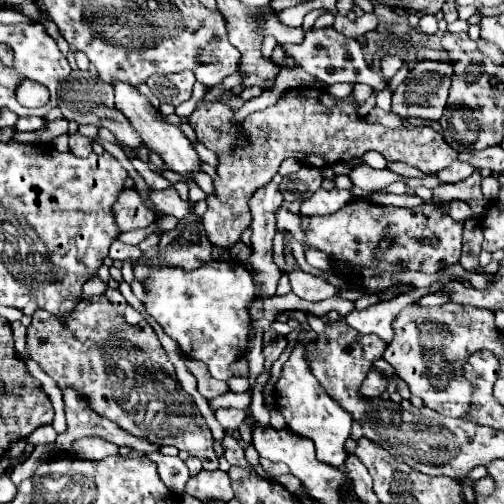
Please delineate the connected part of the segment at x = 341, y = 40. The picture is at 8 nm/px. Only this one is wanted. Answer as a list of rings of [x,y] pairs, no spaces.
[[[326,27],[326,29],[318,29],[318,31],[308,31],[304,41],[298,43],[298,45],[282,45],[284,51],[288,55],[294,57],[294,61],[306,69],[310,75],[318,77],[322,83],[326,85],[334,85],[334,83],[366,83],[370,85],[376,93],[388,89],[388,83],[378,75],[374,73],[366,63],[364,63],[364,55],[362,55],[362,47],[358,45],[356,39],[350,39],[350,37],[344,37],[340,35],[338,31],[334,31],[332,27]]]

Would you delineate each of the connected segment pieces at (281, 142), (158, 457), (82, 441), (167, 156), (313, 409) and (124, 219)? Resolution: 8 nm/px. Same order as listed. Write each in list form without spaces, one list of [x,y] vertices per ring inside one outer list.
[[[303,86],[288,89],[275,105],[249,114],[242,127],[248,145],[236,147],[236,151],[218,157],[214,193],[206,197],[208,211],[202,217],[212,245],[224,247],[224,253],[230,253],[232,245],[240,241],[244,229],[252,221],[248,197],[258,187],[270,183],[278,173],[280,163],[288,157],[302,165],[324,169],[340,161],[360,159],[368,151],[378,151],[388,163],[404,163],[424,173],[442,171],[458,159],[458,153],[432,127],[392,131],[382,125],[368,125],[360,119],[358,105],[350,95],[334,97],[322,88]]]
[[[130,451],[126,457],[154,459],[164,485],[170,491],[174,491],[176,495],[184,493],[184,485],[190,479],[190,475],[188,475],[188,469],[186,469],[186,465],[180,457],[168,457],[168,455],[162,455],[162,453],[140,453],[140,451]]]
[[[83,437],[73,443],[75,455],[82,459],[102,459],[108,455],[118,455],[118,445],[100,437]]]
[[[112,79],[112,87],[114,87],[114,95],[116,95],[116,109],[126,115],[126,119],[132,123],[132,127],[136,127],[138,135],[142,137],[142,141],[144,141],[148,147],[152,147],[152,149],[164,159],[164,163],[166,163],[172,171],[182,173],[182,175],[186,175],[186,177],[192,179],[192,171],[200,169],[200,163],[202,163],[202,161],[198,159],[198,155],[196,155],[192,143],[186,139],[186,135],[184,135],[178,127],[166,123],[164,117],[160,117],[160,113],[150,105],[150,101],[148,101],[136,87],[132,87],[130,83]]]
[[[296,345],[290,353],[290,359],[282,367],[282,375],[274,389],[276,397],[276,409],[284,415],[288,429],[292,429],[296,435],[308,437],[316,445],[316,457],[332,467],[340,467],[344,459],[348,457],[344,449],[344,441],[348,439],[352,417],[348,411],[344,411],[318,383],[318,379],[310,373],[308,361],[304,359],[304,345]]]
[[[124,189],[114,205],[114,217],[120,231],[130,231],[138,227],[148,227],[156,221],[152,209],[144,205],[136,189]]]

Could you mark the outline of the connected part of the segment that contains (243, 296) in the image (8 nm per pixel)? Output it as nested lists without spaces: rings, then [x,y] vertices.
[[[210,259],[204,267],[184,271],[182,267],[150,267],[150,275],[142,281],[146,311],[160,323],[184,355],[204,361],[216,379],[232,377],[230,365],[246,355],[250,335],[248,305],[254,299],[252,273],[238,261]]]

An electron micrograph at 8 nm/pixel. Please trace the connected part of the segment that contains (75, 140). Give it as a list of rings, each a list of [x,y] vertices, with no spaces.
[[[80,133],[70,135],[70,151],[76,157],[88,157],[92,153],[92,141],[88,137],[82,137]]]

